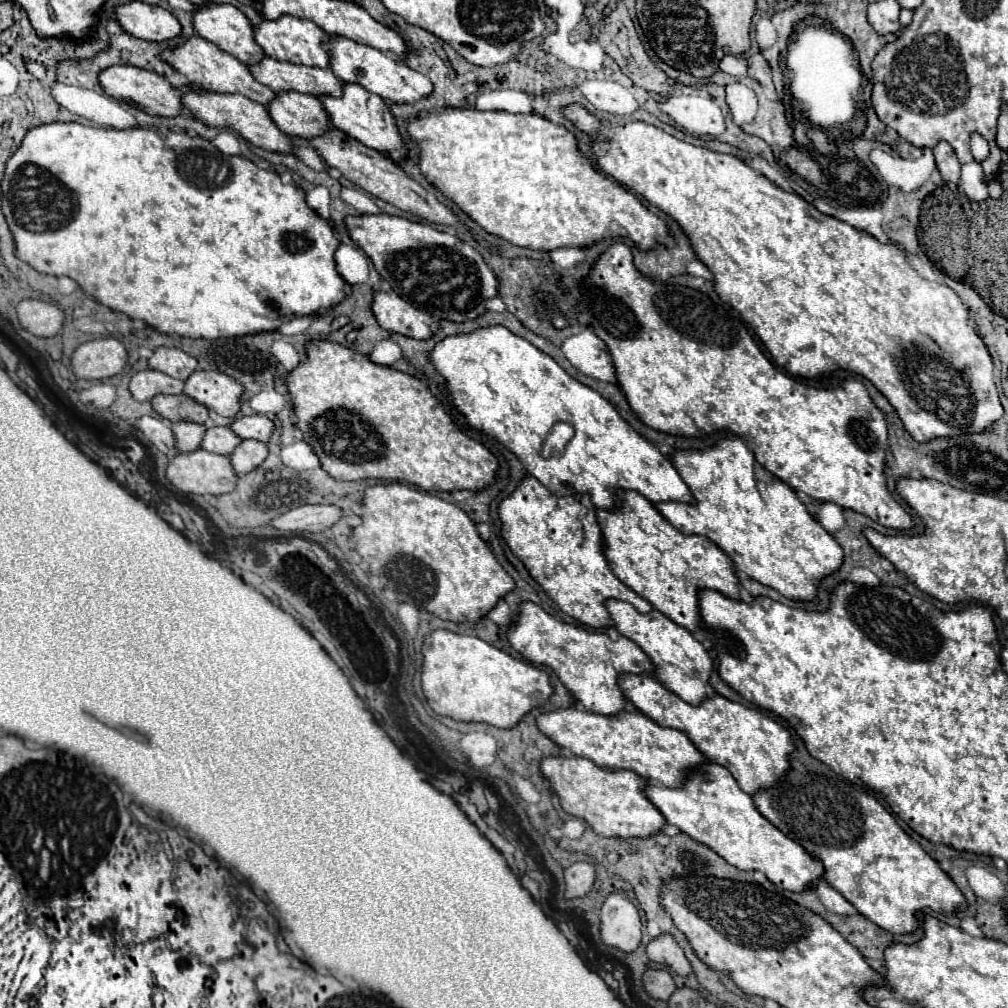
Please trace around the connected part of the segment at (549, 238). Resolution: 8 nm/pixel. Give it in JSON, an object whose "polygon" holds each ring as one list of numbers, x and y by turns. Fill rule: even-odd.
{"polygon":[[451,109,447,113,433,113,429,117,419,117,415,121,409,121,407,131,411,135,411,139,419,145,421,155,419,155,419,169,425,173,425,177,437,187,441,189,441,193,449,199,453,199,473,221,477,221,487,233,497,235,513,245,519,247,529,247,529,249,541,249,541,251,553,251,553,249,561,249,561,247,591,247,593,243,601,243,605,239,615,240,619,237,627,237,639,249,643,251,653,251,657,249,661,243,659,239,669,237,669,223,665,219,661,219,659,215,655,215,653,211,649,211,635,193,627,191,621,183,617,183,615,179,611,179,609,175,605,175,599,169,593,169,591,159,587,159,581,149,579,149,579,141,575,139,575,135,561,127,551,123,545,117,539,115,513,115,507,111,477,111,477,109]]}

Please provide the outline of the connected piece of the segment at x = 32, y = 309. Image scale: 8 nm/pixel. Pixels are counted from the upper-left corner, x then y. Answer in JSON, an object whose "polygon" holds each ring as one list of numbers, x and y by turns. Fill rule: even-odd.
{"polygon":[[23,299,17,305,17,317,23,329,37,337,55,337,65,321,63,311,55,303,41,299]]}

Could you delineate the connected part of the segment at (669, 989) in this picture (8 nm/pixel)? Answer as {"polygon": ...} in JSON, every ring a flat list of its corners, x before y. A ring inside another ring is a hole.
{"polygon":[[649,969,649,971,645,971,643,985,645,985,645,991,651,997,663,999,663,1001,667,1001,675,991,675,981,669,975,669,971,665,971,665,969]]}

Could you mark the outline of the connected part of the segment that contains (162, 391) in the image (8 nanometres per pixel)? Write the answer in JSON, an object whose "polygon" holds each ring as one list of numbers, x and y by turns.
{"polygon":[[153,369,135,373,129,383,129,391,137,401,151,401,155,395,181,395,183,387,185,383,181,379,173,379]]}

